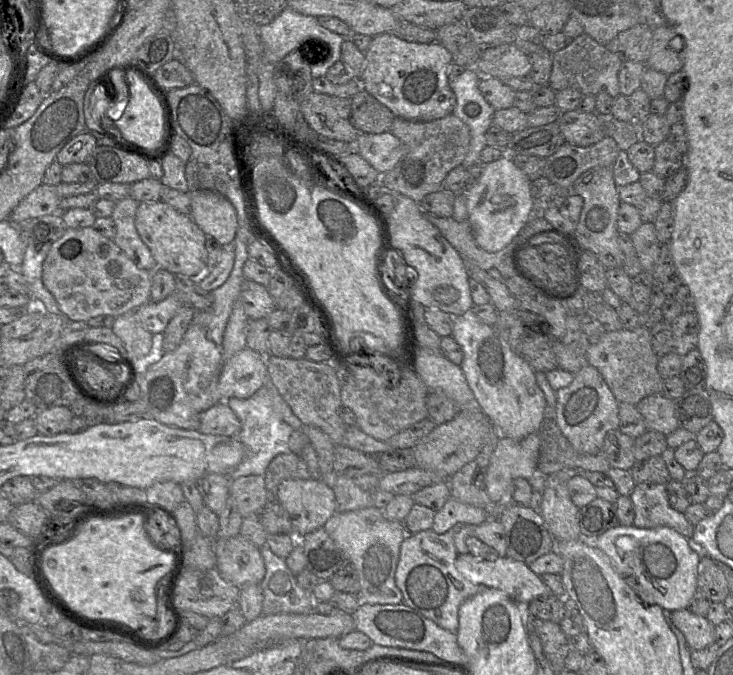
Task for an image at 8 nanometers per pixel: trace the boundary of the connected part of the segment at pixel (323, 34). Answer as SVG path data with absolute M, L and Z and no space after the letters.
M286 7L272 22L259 27L260 39L264 45L265 59L269 65L273 65L282 60L286 55L295 51L303 50L305 44L311 46L316 44L316 47L327 50L327 54L323 53L323 56L316 55L316 49L314 55L316 56L314 63L311 66L311 73L325 73L331 66L341 60L341 46L345 39L342 35L330 31L323 27L318 17L307 16L300 14L290 7Z

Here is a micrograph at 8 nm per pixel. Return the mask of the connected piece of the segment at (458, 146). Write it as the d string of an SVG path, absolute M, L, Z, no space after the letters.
M453 113L431 121L414 121L395 117L390 132L404 145L404 154L395 167L381 174L380 181L388 189L403 194L417 203L442 188L447 174L461 165L471 142L468 126Z

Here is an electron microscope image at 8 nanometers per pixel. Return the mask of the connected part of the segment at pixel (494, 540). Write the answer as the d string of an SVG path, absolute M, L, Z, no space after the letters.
M488 519L480 525L463 525L454 535L454 544L458 555L468 553L466 546L468 537L475 537L493 548L499 556L506 556L506 536L498 519Z

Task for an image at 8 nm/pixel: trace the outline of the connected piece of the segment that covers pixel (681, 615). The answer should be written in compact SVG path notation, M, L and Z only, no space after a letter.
M682 609L671 611L670 619L684 635L691 651L702 650L715 642L715 626L706 617Z

